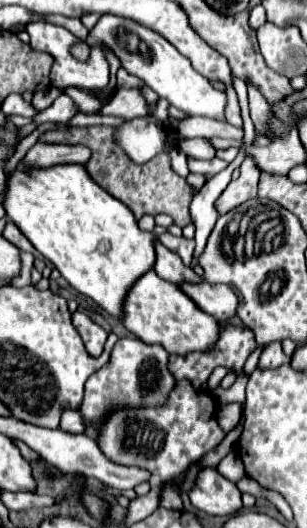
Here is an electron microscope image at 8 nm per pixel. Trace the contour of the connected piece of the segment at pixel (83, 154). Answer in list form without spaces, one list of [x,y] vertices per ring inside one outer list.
[[[35,143],[19,167],[53,167],[61,163],[81,163],[85,165],[91,157],[91,149],[85,145],[53,145],[53,143]]]

